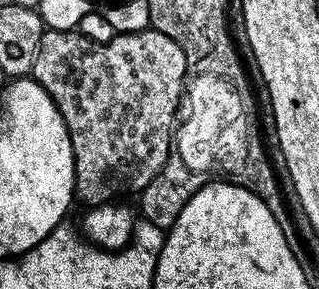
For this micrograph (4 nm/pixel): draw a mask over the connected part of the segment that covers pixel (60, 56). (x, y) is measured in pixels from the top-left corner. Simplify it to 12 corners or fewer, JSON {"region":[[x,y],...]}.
{"region":[[150,28],[44,29],[31,74],[65,120],[74,197],[167,165],[188,72]]}

